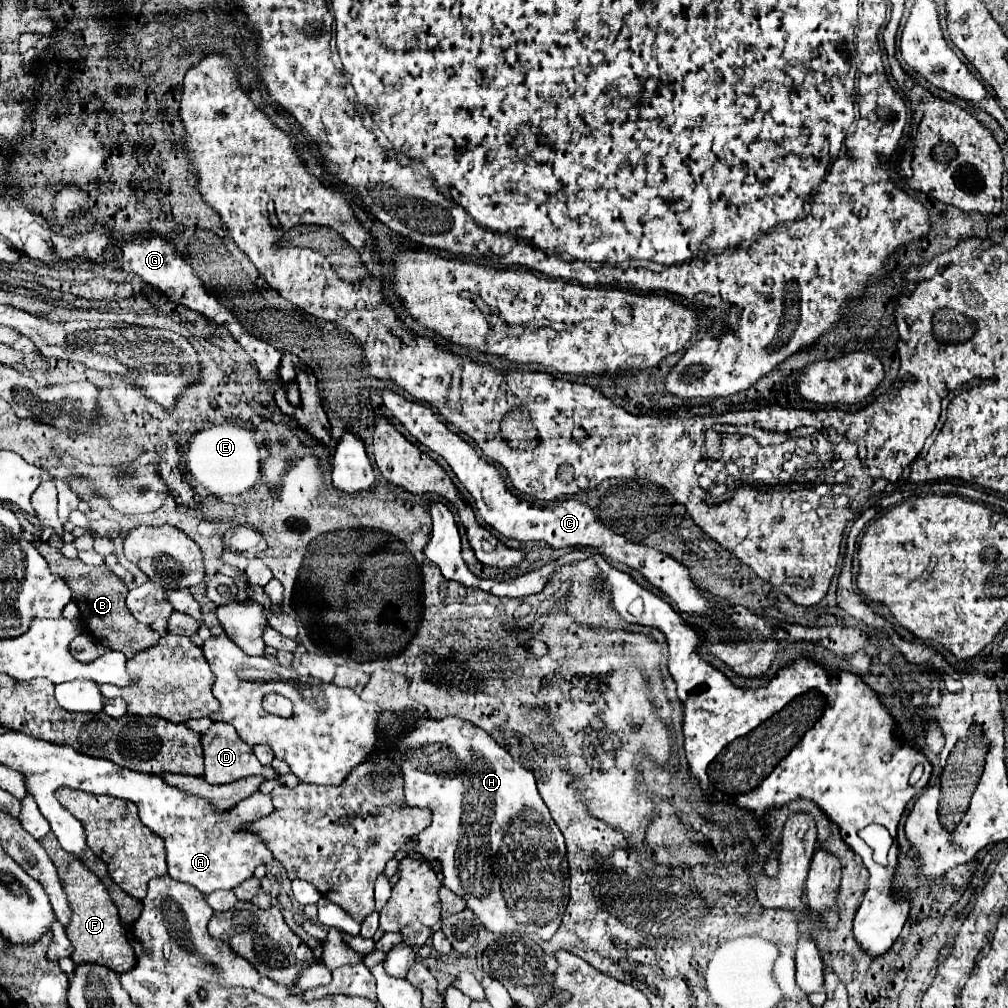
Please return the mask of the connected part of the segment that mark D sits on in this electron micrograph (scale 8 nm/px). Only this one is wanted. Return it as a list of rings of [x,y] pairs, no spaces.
[[[213,723],[211,729],[207,729],[201,735],[203,745],[203,757],[205,757],[205,781],[211,785],[225,785],[239,781],[249,775],[265,775],[265,767],[257,761],[251,747],[239,739],[235,729],[227,723]]]

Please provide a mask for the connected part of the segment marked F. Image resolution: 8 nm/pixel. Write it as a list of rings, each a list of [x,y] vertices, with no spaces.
[[[47,833],[41,839],[41,845],[45,847],[51,861],[55,863],[59,877],[63,881],[63,889],[69,895],[69,905],[73,909],[73,921],[67,929],[67,937],[75,947],[73,957],[71,957],[75,961],[75,965],[97,963],[97,965],[109,967],[115,973],[125,973],[125,971],[133,969],[133,965],[135,965],[133,947],[127,939],[123,925],[119,923],[119,913],[115,909],[115,903],[111,901],[107,889],[99,881],[99,877],[95,873],[91,873],[77,857],[73,857],[71,853],[65,853],[65,849],[61,849],[61,845],[57,843],[53,833]]]

